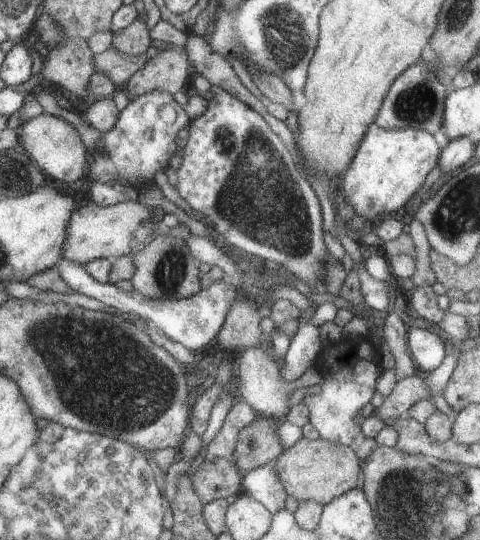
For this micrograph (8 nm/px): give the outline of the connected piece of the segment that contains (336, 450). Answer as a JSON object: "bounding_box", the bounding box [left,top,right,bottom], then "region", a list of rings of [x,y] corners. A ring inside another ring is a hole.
{"bounding_box":[274,437,363,506],"region":[[[302,437],[277,458],[274,466],[287,496],[294,496],[299,501],[314,501],[322,506],[363,484],[363,465],[358,453],[351,447],[337,445],[323,438],[311,440]]]}

